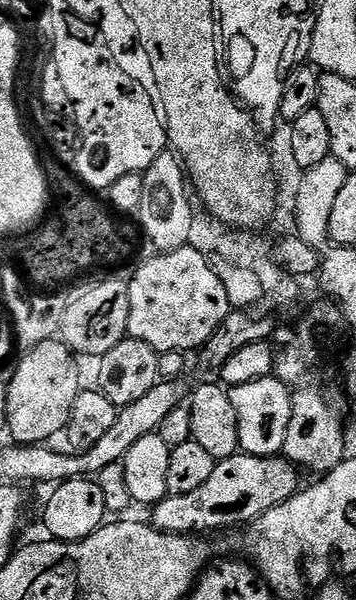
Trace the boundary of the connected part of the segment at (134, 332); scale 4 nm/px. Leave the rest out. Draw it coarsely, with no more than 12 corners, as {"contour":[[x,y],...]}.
{"contour":[[159,253],[129,279],[130,338],[202,348],[232,305],[212,260]]}

